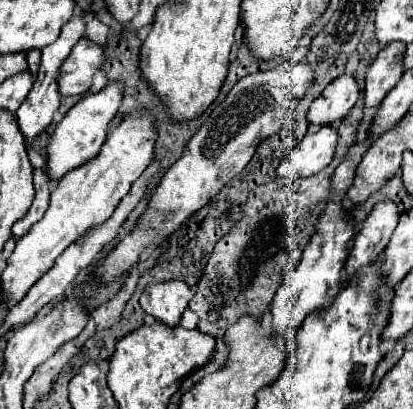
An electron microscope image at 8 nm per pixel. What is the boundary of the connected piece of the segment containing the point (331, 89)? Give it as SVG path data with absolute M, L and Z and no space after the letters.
M339 75L325 87L325 91L309 107L311 125L331 125L337 119L343 119L359 97L359 83L353 75Z

